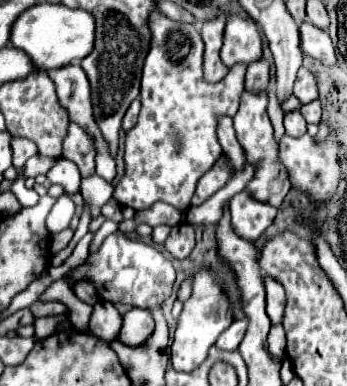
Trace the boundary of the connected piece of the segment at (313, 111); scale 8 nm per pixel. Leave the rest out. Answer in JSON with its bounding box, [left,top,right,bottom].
[300,99,320,123]

